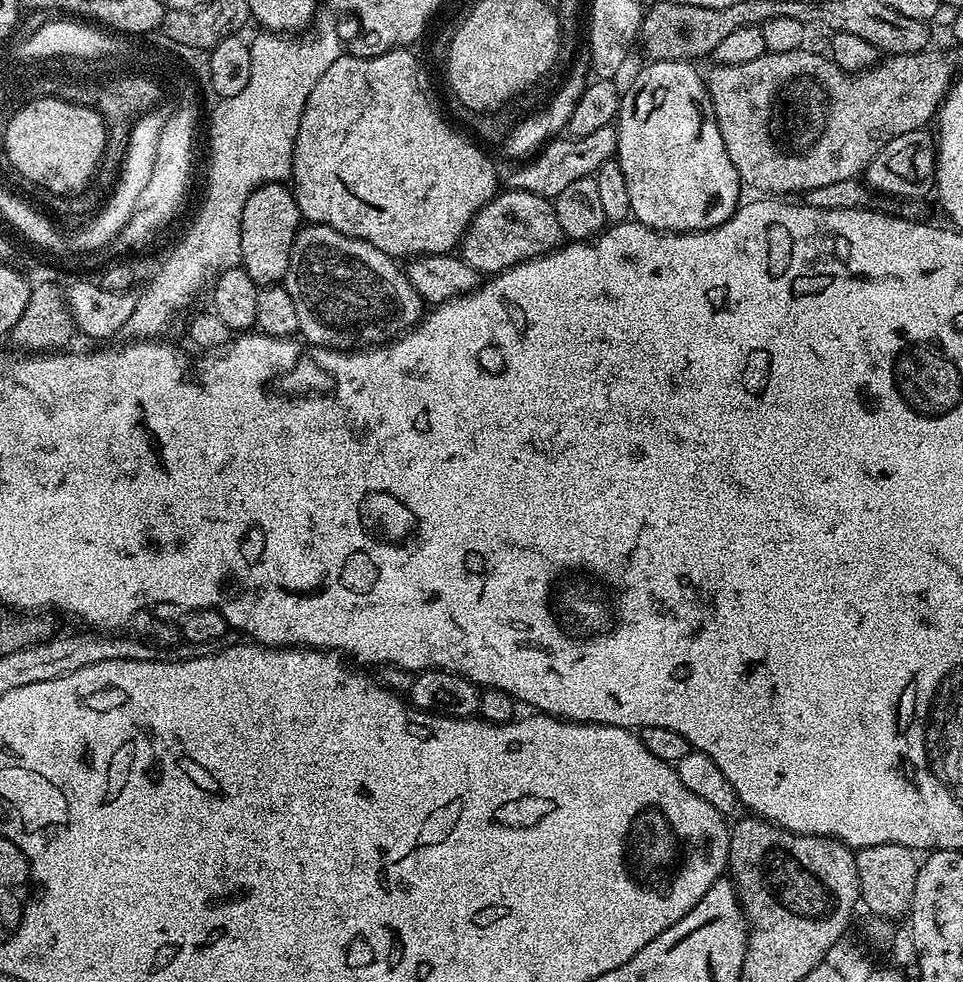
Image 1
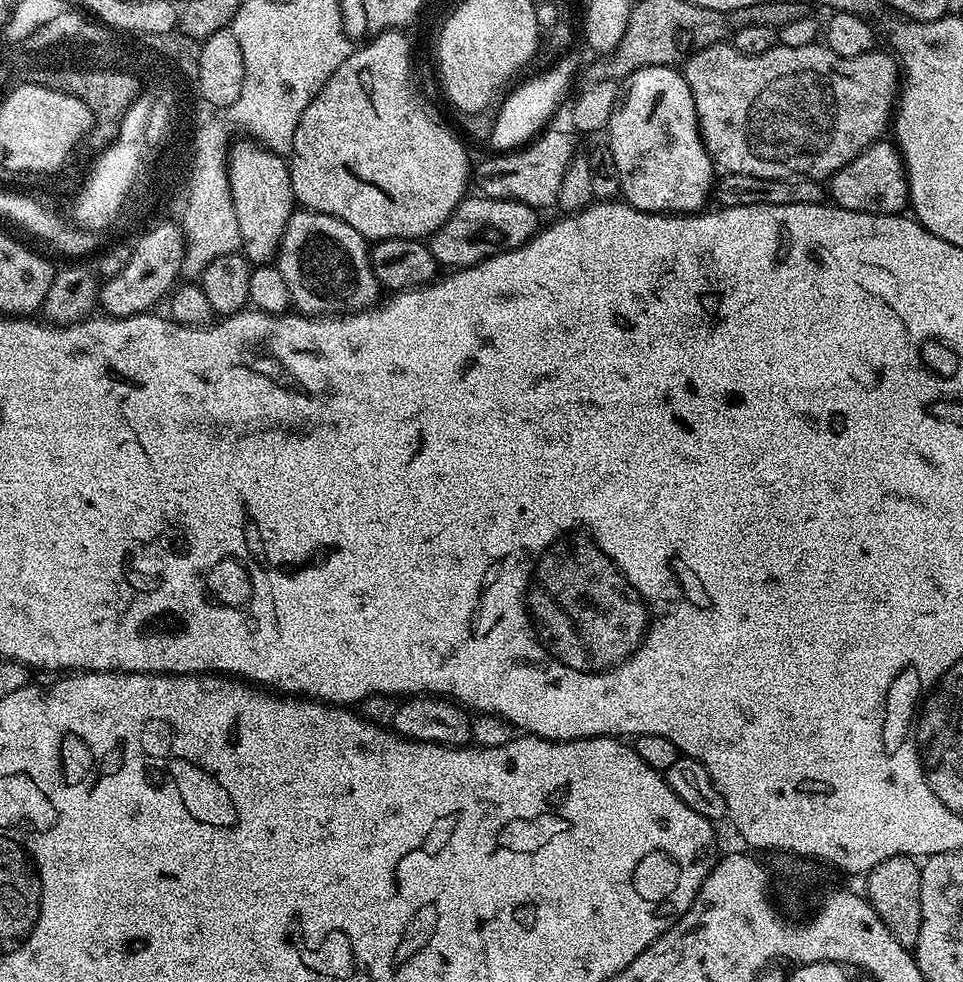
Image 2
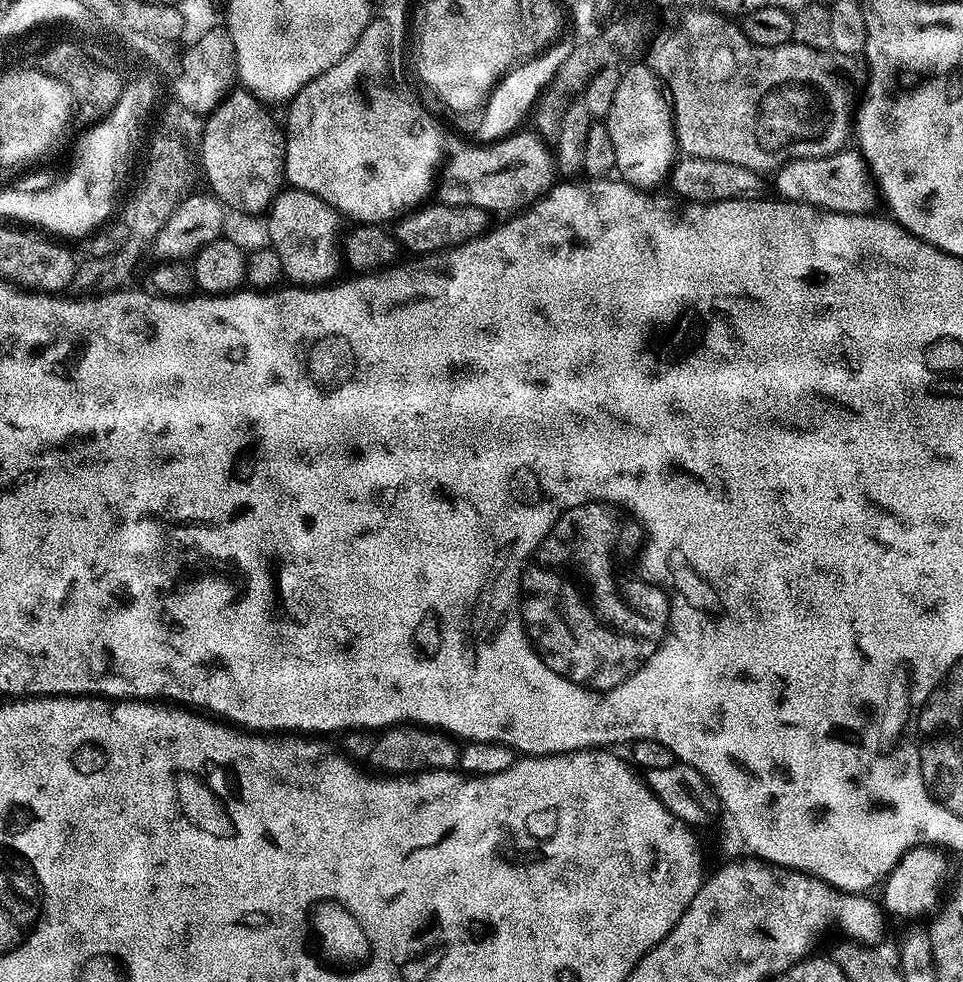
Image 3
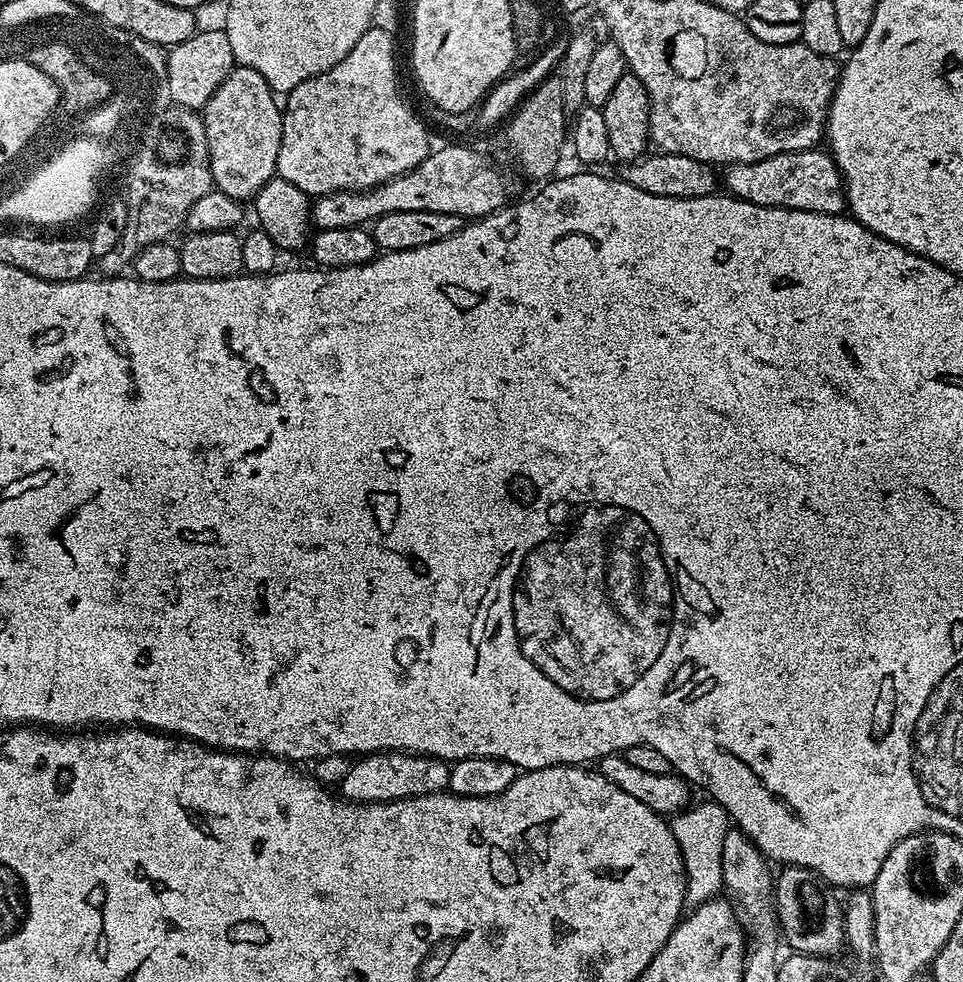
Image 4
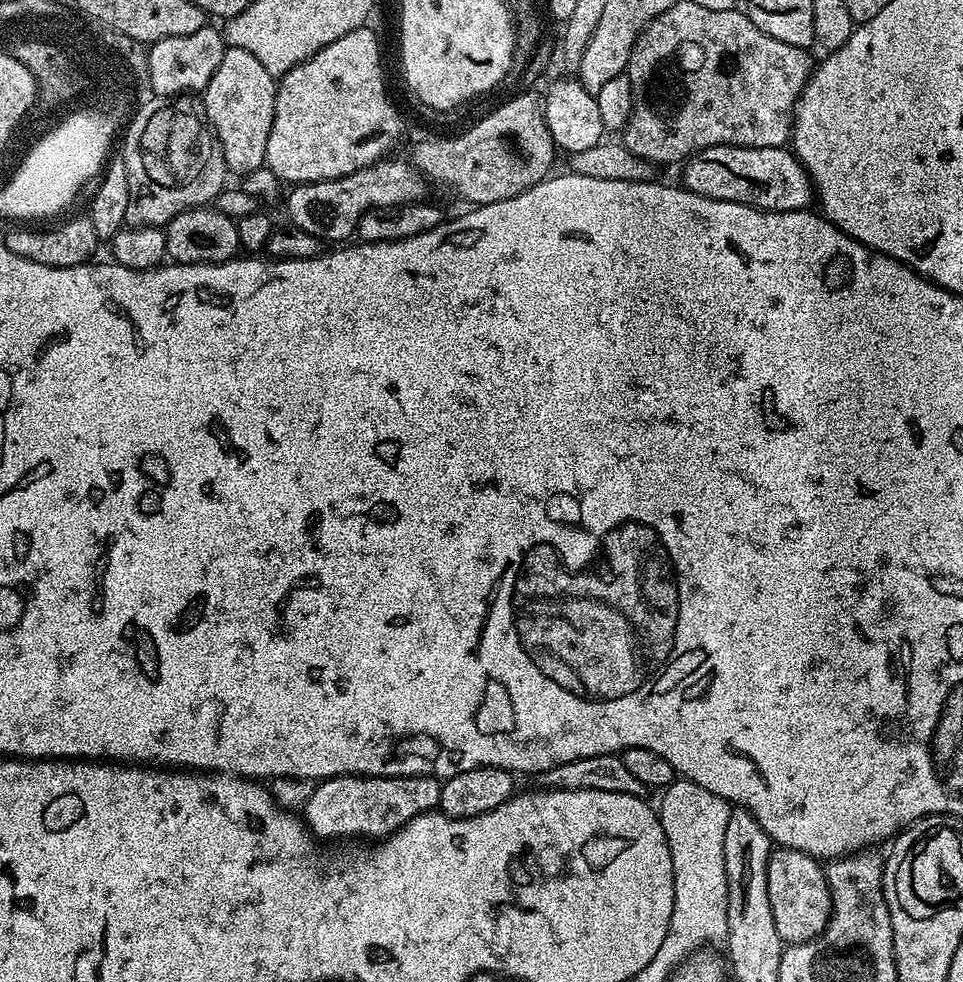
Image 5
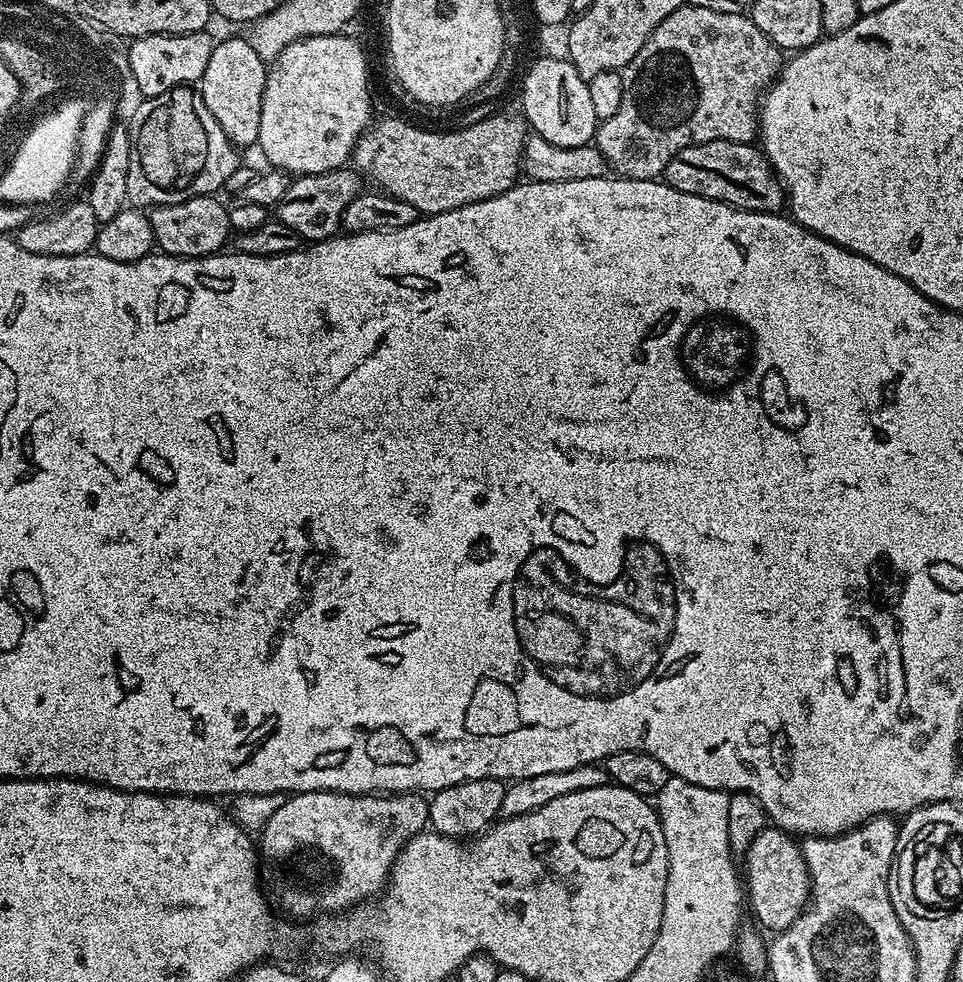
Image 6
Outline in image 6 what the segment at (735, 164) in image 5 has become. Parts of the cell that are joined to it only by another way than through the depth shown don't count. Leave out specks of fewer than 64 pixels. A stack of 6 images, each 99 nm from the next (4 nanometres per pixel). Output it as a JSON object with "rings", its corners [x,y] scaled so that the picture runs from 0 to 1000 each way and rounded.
{"rings":[[[742,143],[717,149],[696,161],[688,173],[687,183],[700,193],[708,193],[708,198],[737,202],[757,208],[759,212],[774,212],[777,216],[809,217],[816,208],[816,197],[810,180],[784,146]]]}

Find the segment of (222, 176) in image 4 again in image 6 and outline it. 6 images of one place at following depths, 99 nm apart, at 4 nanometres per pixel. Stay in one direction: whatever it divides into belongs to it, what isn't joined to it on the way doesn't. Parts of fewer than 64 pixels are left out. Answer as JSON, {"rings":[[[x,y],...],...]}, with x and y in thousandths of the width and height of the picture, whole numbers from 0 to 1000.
{"rings":[[[241,37],[229,45],[228,42],[221,44],[218,63],[214,63],[214,71],[206,82],[206,93],[214,104],[214,112],[218,112],[222,120],[226,120],[226,128],[235,132],[235,141],[239,141],[239,145],[244,147],[246,152],[254,153],[253,151],[260,150],[261,147],[263,150],[268,144],[268,132],[272,128],[272,96],[276,92],[277,78],[275,61],[267,55],[264,47],[260,47],[256,39],[249,38],[248,41],[247,38]]]}

